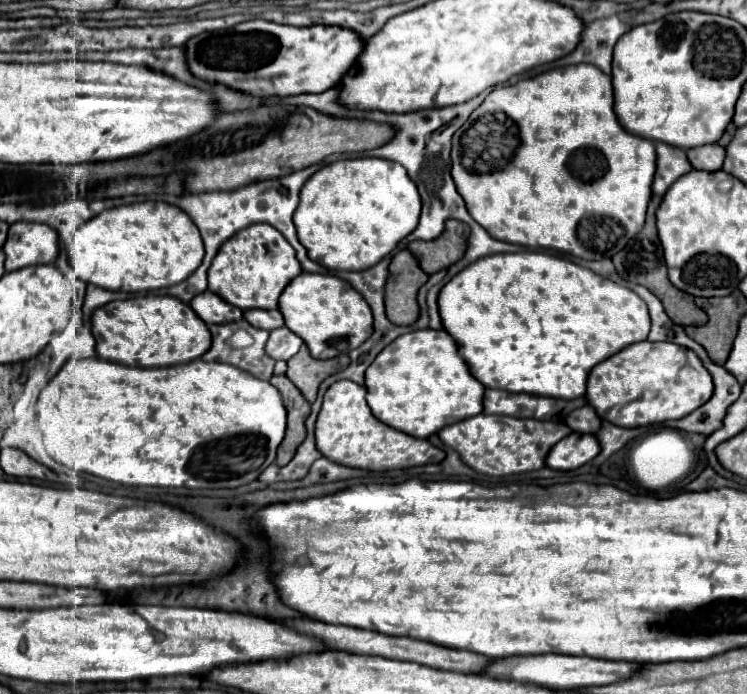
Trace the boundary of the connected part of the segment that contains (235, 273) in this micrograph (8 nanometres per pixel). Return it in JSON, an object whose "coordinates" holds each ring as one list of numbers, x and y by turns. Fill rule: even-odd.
{"coordinates":[[253,223,227,239,209,267,209,291,223,297,239,309,277,309,281,291,293,277,301,275,295,249,287,239,267,223]]}

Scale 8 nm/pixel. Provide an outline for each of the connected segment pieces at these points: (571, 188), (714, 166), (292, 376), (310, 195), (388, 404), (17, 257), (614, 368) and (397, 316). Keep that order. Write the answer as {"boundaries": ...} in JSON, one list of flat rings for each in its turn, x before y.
{"boundaries":[[[577,63,567,67,557,67,551,71,545,71,533,79,523,79,515,85,495,89,487,95,487,99,471,113,471,117,465,121,465,125,453,135,453,181,459,189,459,195,465,199,467,209,471,217,491,233,491,237,523,247,545,247,563,251,581,259,605,259,619,253,635,233,645,223,645,211,651,197,651,183,655,175,655,143,647,141,643,137,635,137,627,133,613,111,613,87,611,77,605,75,601,69,589,63]],[[717,143,713,145,701,145,687,151,687,157,695,169,703,171,719,171,725,159,725,149]],[[303,345,299,349,297,355,293,355,287,363,289,363,289,369,287,369,287,379,291,383,295,383,295,387,303,393,303,397,313,403,317,399,317,391,319,391,319,385,323,383,323,379,327,379,329,375,337,373,343,365,341,361,345,361,345,357,335,357,335,359,327,359,327,361,319,361,319,359,313,359,309,355,309,349,307,345]],[[359,157,325,165,301,189,301,203,293,215,297,235,307,255,335,271,363,271,389,255,401,239,415,231,421,197,403,165]],[[423,329,397,337,365,371,367,403,385,425,427,439,443,427,483,411,485,387,471,375,449,333]],[[19,221,9,227,3,251,7,255,5,271,17,271,29,265,47,265,59,255,59,237,49,225]],[[633,343,599,363,587,379,587,399,603,421,619,427,643,427,681,419,709,401,713,379,699,357,675,343]],[[407,249,393,257,389,269,391,277,385,287,387,317,395,325,411,325,419,317,417,291,429,279,429,275,419,267,417,259]]]}

